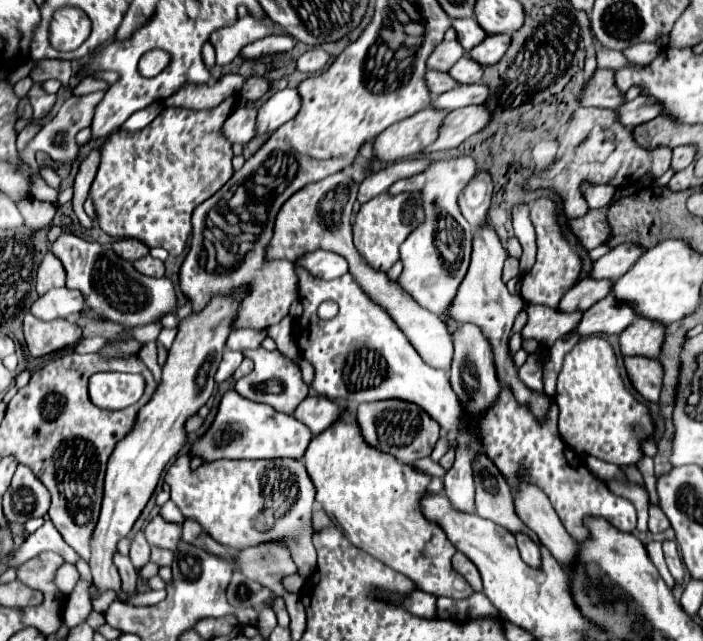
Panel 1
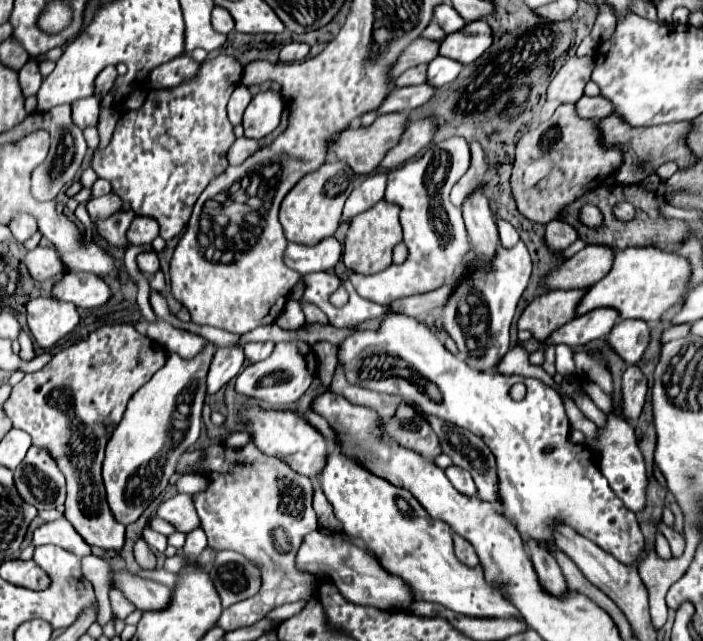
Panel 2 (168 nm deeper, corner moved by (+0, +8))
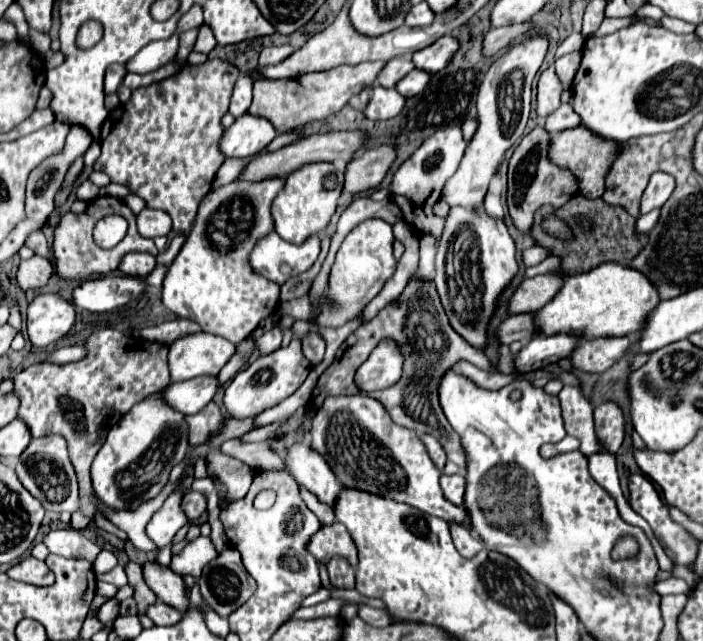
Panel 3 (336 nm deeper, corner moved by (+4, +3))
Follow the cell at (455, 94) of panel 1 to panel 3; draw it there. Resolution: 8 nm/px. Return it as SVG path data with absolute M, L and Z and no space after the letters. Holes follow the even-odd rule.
M376 85L370 103L364 109L364 115L368 119L392 119L404 109L404 105L406 105L406 97L400 95L396 89L386 89Z

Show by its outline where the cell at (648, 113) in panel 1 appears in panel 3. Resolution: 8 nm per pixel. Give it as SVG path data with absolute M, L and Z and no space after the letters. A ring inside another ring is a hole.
M560 105L552 115L548 115L546 119L546 129L548 133L558 133L558 131L564 131L564 129L572 129L572 127L578 127L582 123L580 115L572 109L572 105Z

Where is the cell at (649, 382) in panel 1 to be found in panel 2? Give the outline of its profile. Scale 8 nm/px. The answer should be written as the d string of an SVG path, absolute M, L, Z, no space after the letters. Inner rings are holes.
M628 366L622 376L622 406L620 414L626 420L636 420L646 398L646 378L638 366Z

